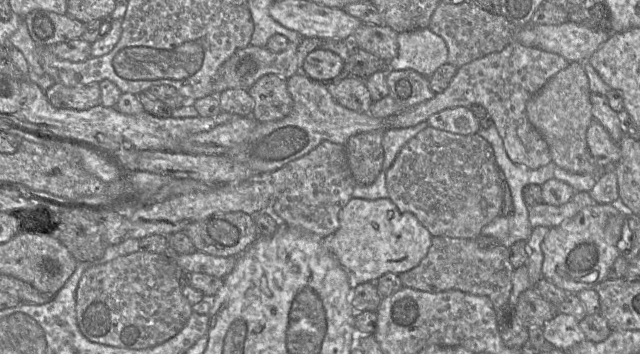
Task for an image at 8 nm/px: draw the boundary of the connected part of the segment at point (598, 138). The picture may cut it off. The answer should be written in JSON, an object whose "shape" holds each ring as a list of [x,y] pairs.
{"shape":[[[595,118],[588,127],[586,141],[593,158],[600,167],[618,163],[621,155],[619,145]]]}

